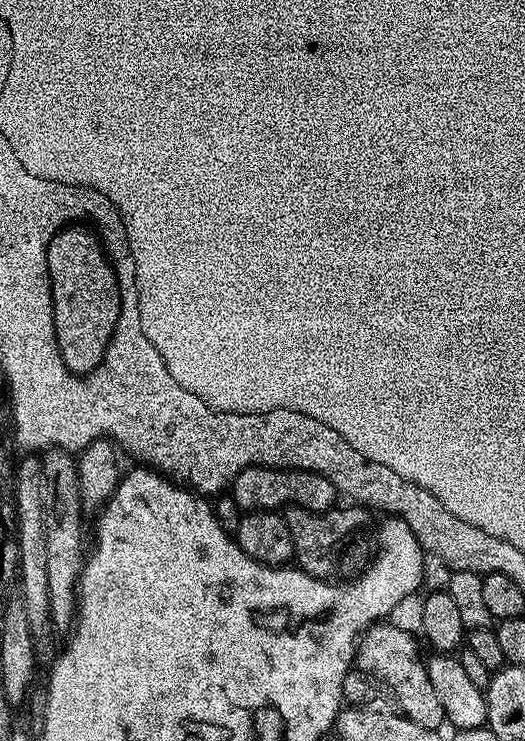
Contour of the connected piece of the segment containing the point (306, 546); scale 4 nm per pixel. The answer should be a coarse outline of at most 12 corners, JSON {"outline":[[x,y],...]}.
{"outline":[[283,509],[294,560],[320,580],[365,567],[369,509]]}

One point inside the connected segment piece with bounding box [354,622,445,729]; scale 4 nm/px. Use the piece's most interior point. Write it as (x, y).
(389, 654)

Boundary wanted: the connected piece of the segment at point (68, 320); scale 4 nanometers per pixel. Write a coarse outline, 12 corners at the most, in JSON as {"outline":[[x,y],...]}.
{"outline":[[88,232],[44,255],[54,324],[116,324],[116,284]]}

